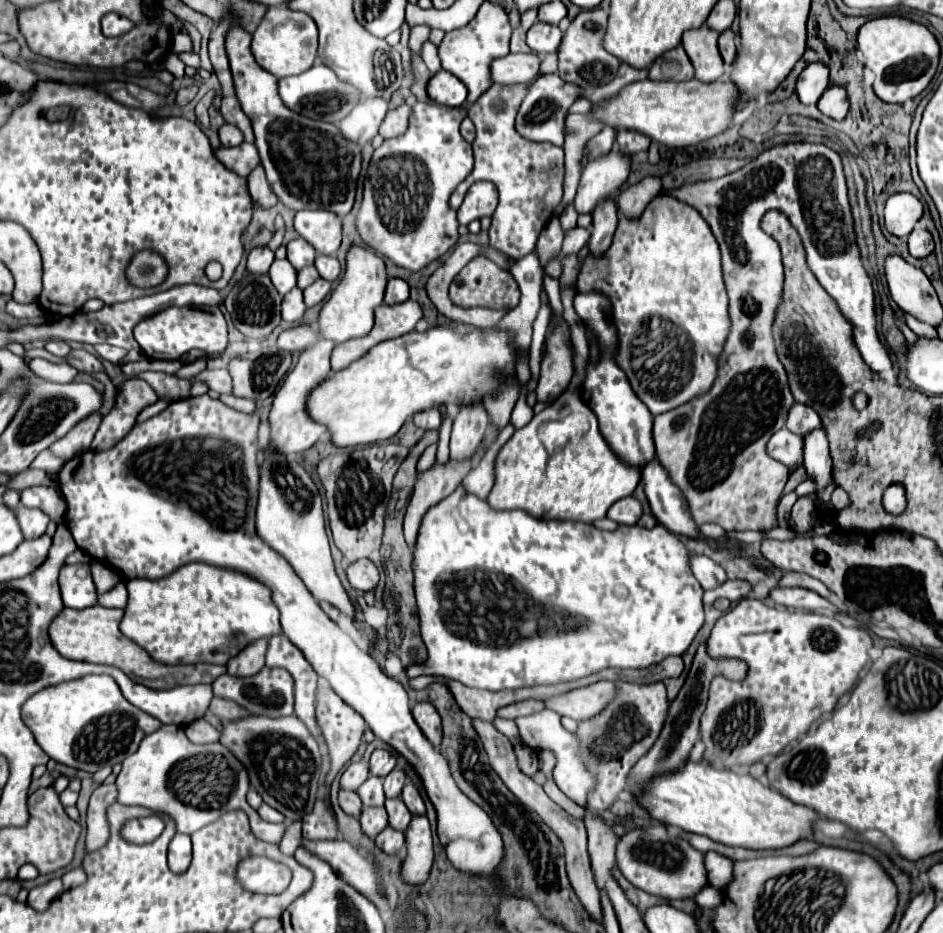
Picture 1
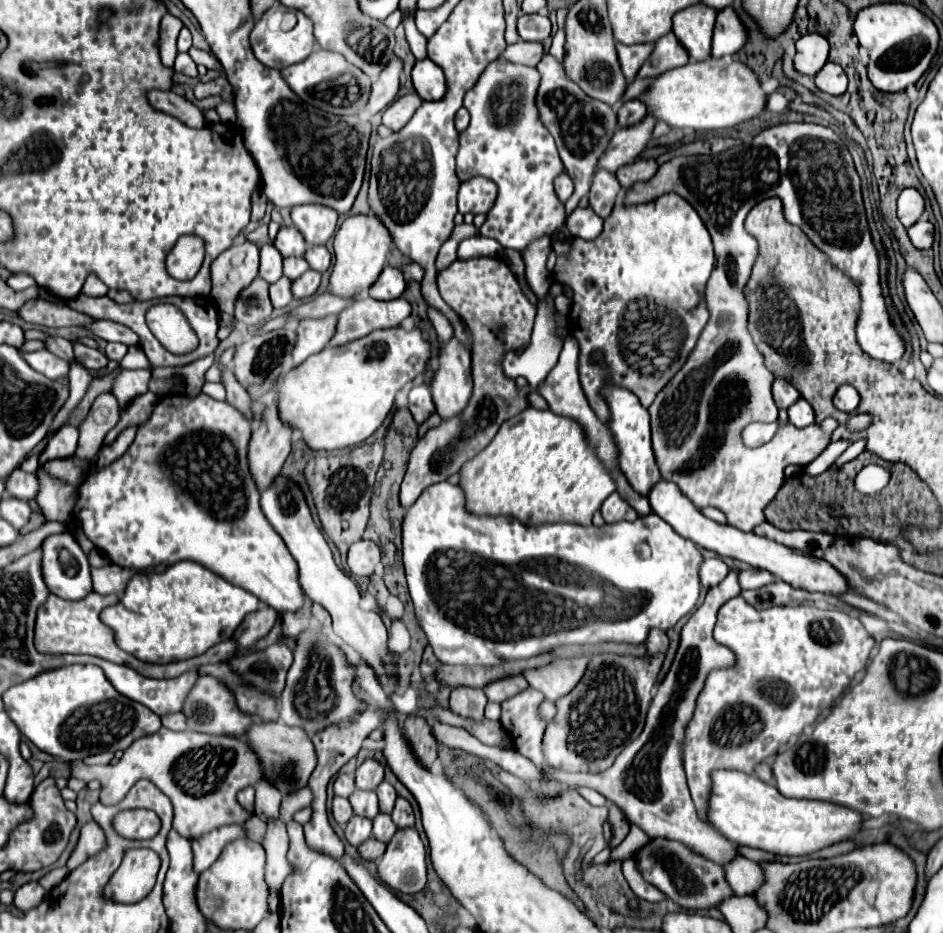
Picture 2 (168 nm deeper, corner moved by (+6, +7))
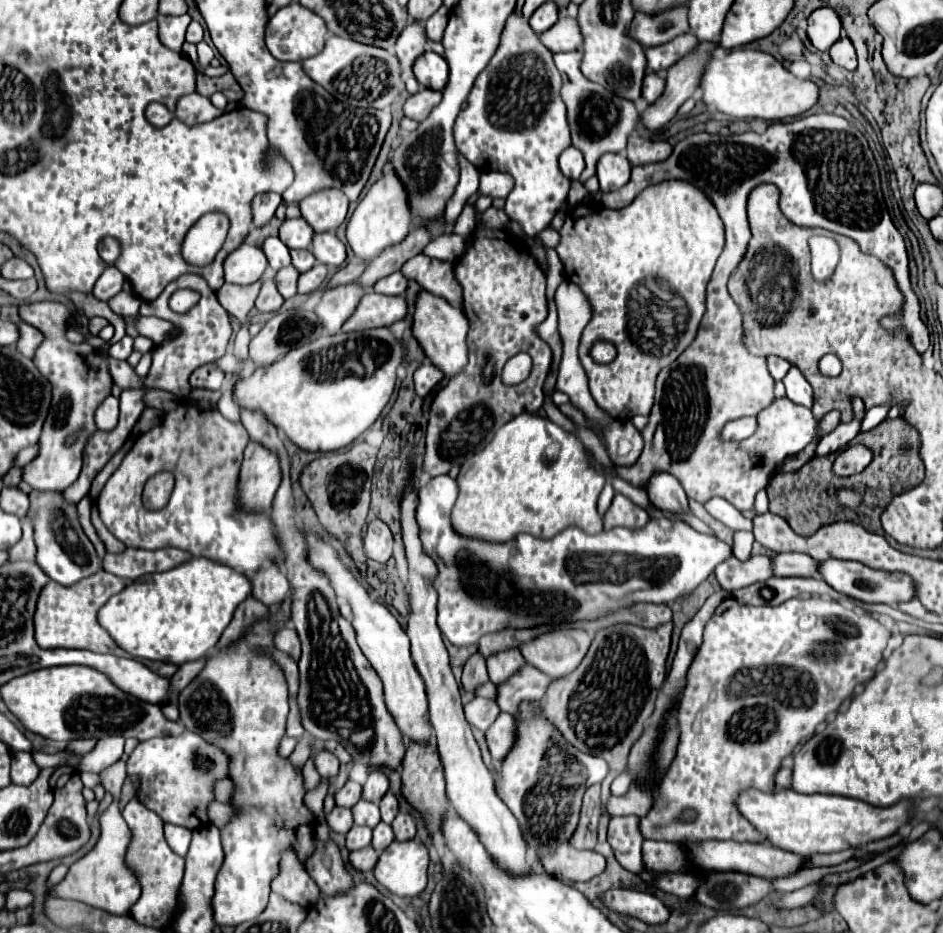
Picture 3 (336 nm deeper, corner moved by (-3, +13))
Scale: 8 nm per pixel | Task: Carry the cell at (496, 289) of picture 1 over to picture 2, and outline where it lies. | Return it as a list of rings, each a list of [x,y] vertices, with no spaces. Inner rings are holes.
[[[480,257],[468,261],[456,259],[448,269],[438,273],[438,289],[442,299],[460,315],[474,335],[474,391],[462,417],[442,421],[440,427],[430,429],[426,437],[420,439],[412,449],[408,471],[400,489],[402,509],[408,509],[428,485],[446,481],[450,475],[458,473],[466,461],[470,461],[492,441],[498,427],[506,419],[528,407],[526,395],[530,387],[518,391],[516,383],[504,377],[500,369],[500,359],[506,351],[528,345],[536,315],[536,307],[524,297],[516,275],[508,269],[508,263],[498,257]]]

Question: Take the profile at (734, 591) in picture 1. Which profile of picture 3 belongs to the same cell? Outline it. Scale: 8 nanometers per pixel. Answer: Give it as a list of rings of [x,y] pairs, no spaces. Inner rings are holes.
[[[781,553],[773,557],[777,577],[817,577],[817,561],[805,553]]]

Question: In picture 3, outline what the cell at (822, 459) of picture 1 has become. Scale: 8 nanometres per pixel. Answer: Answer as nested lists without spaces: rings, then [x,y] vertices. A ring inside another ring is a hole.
[[[791,367],[783,379],[783,385],[785,385],[785,391],[787,391],[787,397],[799,405],[805,405],[805,407],[811,407],[813,405],[813,391],[811,391],[811,385],[809,381],[803,377],[803,373],[797,369],[797,367]]]

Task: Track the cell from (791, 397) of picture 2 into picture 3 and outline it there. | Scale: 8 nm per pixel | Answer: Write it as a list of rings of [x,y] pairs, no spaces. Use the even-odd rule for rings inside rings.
[[[769,355],[767,357],[767,365],[769,365],[769,373],[771,373],[773,379],[783,379],[785,373],[789,371],[789,367],[791,367],[785,359],[775,357],[775,355]]]

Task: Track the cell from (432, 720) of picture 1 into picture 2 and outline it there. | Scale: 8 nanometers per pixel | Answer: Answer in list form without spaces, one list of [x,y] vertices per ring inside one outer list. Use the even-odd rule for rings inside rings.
[[[410,715],[404,719],[404,733],[406,733],[416,757],[420,757],[420,763],[432,767],[432,763],[438,757],[438,741],[436,741],[428,721],[424,717]]]

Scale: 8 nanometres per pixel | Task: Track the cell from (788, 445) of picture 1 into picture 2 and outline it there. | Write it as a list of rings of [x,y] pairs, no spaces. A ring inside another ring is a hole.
[[[774,421],[774,423],[752,423],[744,429],[742,437],[744,437],[744,443],[748,447],[760,447],[776,435],[776,429],[778,429],[778,421]]]

